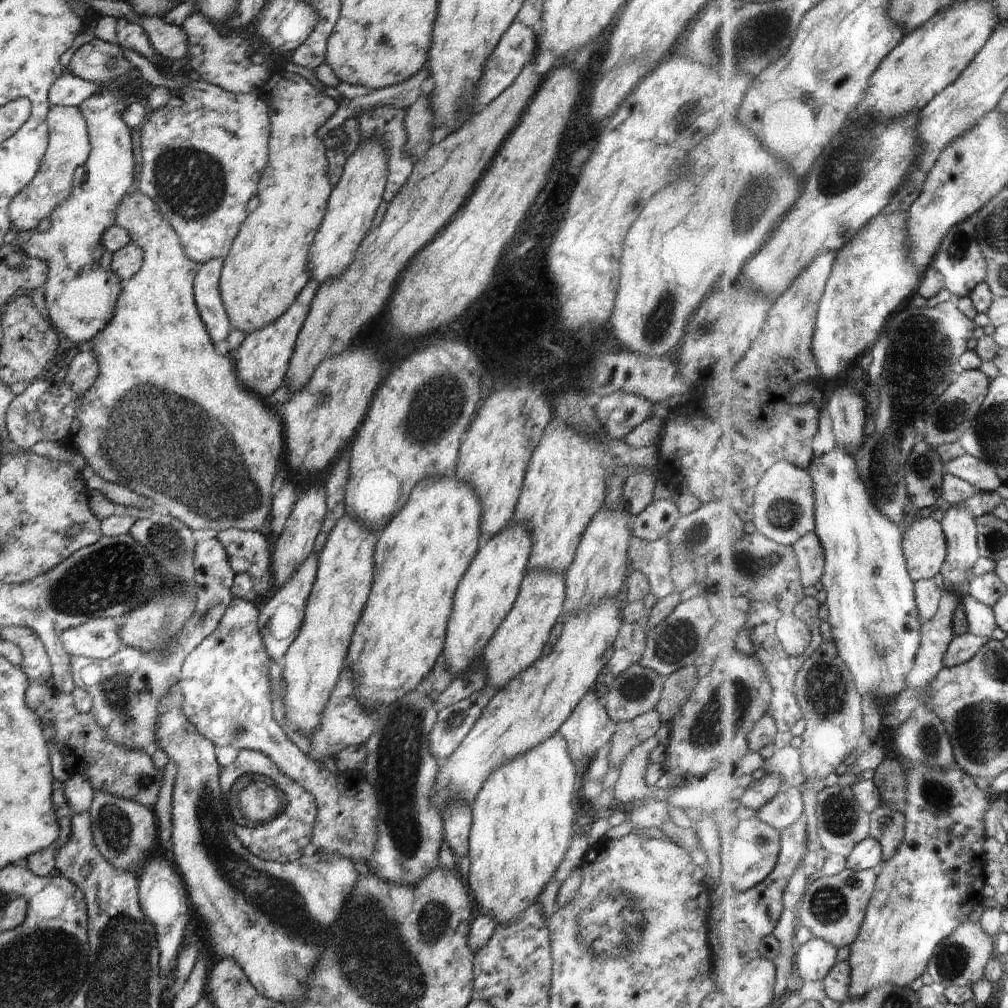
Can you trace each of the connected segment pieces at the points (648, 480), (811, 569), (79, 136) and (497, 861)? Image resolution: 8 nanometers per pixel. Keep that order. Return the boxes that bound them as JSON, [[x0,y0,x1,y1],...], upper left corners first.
[[623,470,658,515],[794,534,827,586],[7,105,90,231],[466,732,578,925]]

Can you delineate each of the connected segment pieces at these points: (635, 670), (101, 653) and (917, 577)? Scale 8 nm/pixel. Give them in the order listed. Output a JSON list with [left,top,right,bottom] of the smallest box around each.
[[603,663,664,722],[61,619,123,659],[903,518,949,583]]

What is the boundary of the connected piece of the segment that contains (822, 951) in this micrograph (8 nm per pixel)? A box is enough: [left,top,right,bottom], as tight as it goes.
[794,940,838,982]

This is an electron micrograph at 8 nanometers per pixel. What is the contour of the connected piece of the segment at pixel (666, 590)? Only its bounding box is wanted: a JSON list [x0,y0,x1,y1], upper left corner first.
[629,536,675,599]

